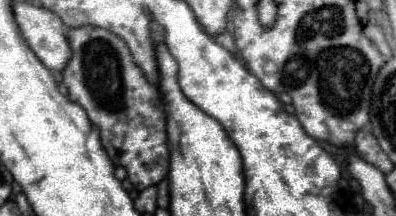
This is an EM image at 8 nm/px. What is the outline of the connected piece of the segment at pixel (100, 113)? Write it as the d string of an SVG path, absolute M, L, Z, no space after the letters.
M77 27L67 31L67 39L71 45L71 59L63 69L63 83L69 89L69 99L79 103L93 125L101 129L101 143L107 151L113 165L121 165L127 169L127 179L141 191L149 185L157 185L167 177L169 171L169 145L167 145L167 115L163 109L161 93L155 85L151 85L141 69L133 63L127 45L107 29L99 27Z

